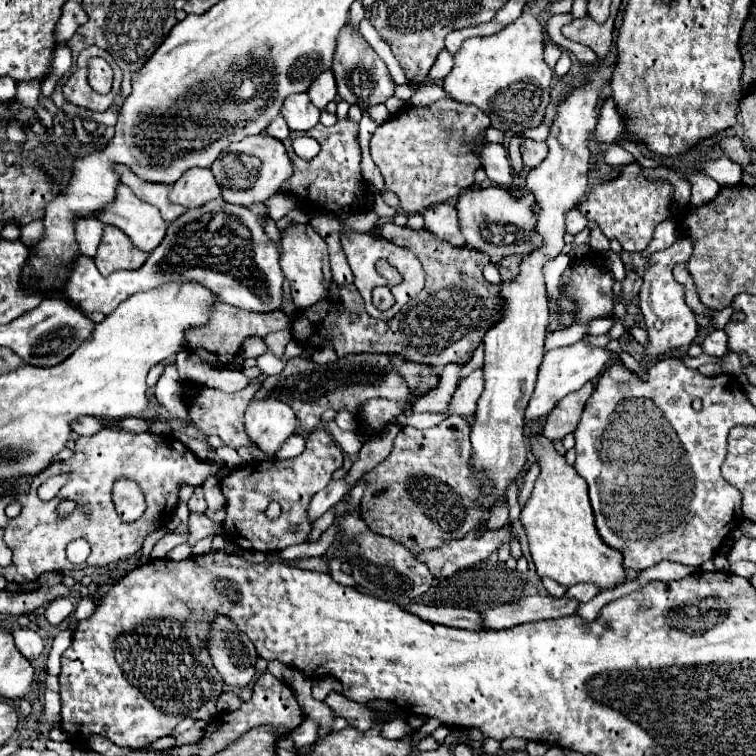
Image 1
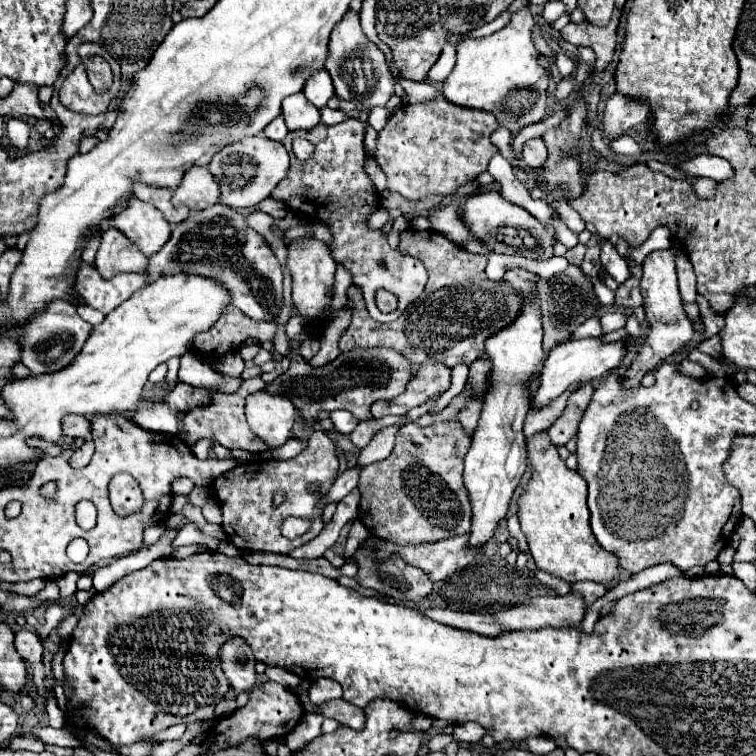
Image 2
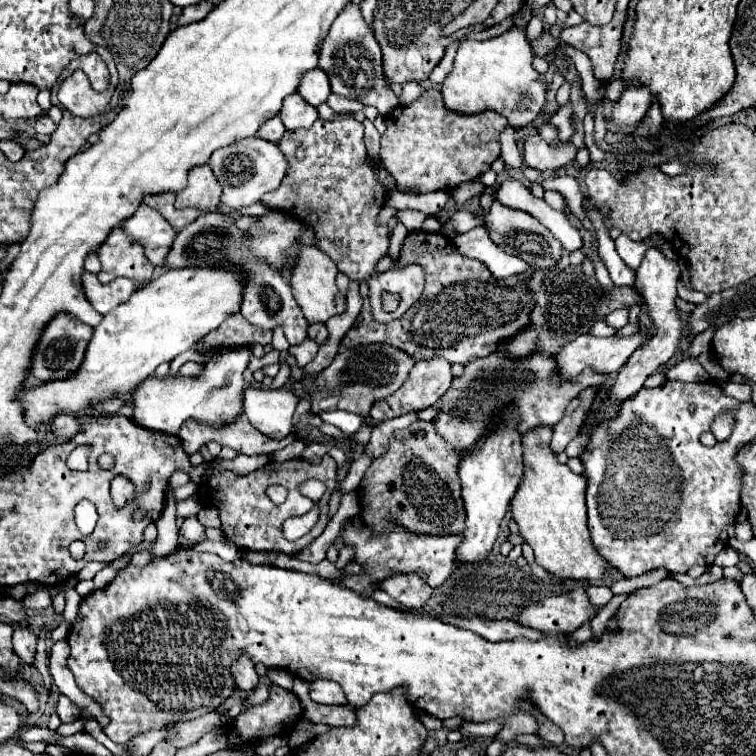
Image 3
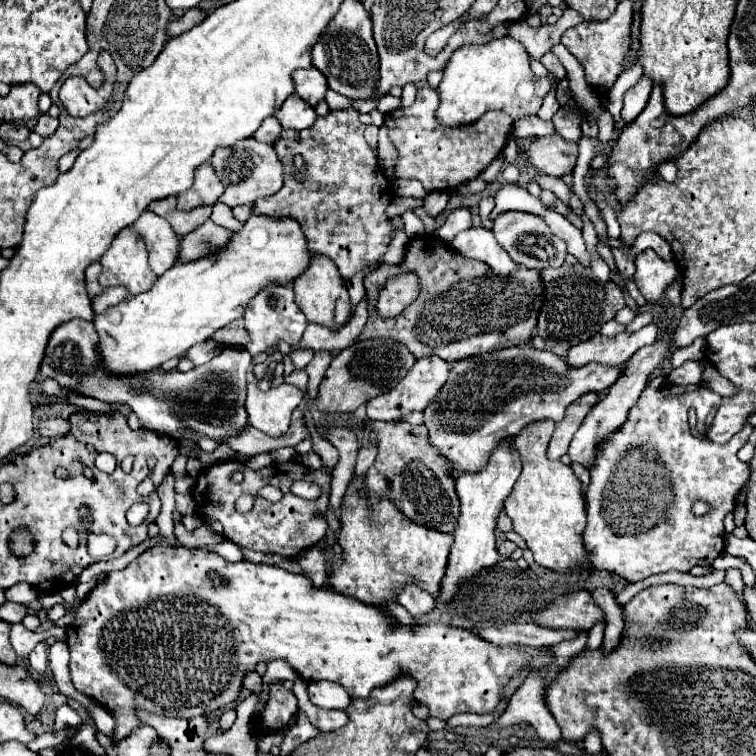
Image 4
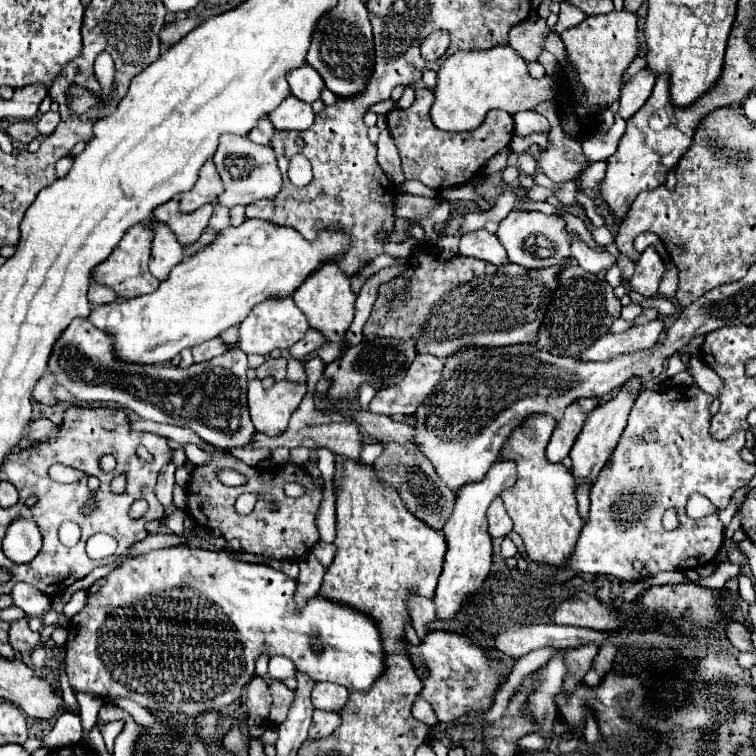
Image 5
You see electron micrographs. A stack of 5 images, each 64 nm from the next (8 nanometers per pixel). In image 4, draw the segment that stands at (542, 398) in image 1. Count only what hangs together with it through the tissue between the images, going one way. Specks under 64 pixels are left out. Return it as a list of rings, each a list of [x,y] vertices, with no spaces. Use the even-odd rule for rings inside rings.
[[[648,324],[640,328],[638,332],[622,332],[616,336],[594,336],[592,340],[586,340],[584,344],[578,344],[576,348],[570,348],[566,360],[572,364],[572,368],[580,368],[588,362],[600,362],[600,364],[620,364],[628,360],[636,350],[654,344],[658,338],[658,326]]]

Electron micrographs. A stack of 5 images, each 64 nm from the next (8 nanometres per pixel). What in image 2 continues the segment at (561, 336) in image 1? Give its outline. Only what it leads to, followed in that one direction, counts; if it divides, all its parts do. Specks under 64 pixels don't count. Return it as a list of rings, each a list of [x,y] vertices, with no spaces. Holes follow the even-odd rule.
[[[592,318],[592,320],[586,320],[586,322],[582,324],[582,328],[576,332],[576,336],[572,336],[572,338],[588,338],[588,336],[602,338],[604,334],[606,334],[606,332],[602,330],[600,320],[598,320],[598,318]]]

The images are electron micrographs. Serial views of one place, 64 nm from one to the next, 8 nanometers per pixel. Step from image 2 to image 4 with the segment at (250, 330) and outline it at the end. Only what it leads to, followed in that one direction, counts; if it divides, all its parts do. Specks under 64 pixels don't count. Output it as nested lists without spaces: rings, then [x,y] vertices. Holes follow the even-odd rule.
[[[242,318],[224,326],[220,332],[216,332],[214,340],[222,346],[244,346],[248,342],[248,334],[244,332],[244,322]]]

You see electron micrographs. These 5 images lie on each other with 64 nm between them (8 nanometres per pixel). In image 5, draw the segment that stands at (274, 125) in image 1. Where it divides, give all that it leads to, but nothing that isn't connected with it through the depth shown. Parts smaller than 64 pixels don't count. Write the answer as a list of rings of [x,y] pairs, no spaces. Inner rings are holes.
[[[262,118],[258,120],[258,124],[248,132],[248,138],[256,144],[270,144],[270,138],[276,130],[272,128],[272,122],[268,118]]]

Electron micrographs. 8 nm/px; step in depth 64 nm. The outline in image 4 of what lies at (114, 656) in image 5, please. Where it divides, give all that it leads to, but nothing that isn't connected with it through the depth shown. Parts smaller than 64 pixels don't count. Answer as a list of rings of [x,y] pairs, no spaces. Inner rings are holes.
[[[156,546],[146,550],[144,554],[140,554],[134,562],[130,562],[124,570],[118,572],[108,572],[104,580],[100,580],[88,594],[88,598],[80,604],[80,608],[76,610],[76,616],[72,620],[72,624],[66,628],[66,644],[70,648],[70,678],[72,684],[78,692],[94,698],[96,702],[100,702],[116,720],[118,728],[116,728],[116,736],[114,742],[122,740],[124,736],[128,736],[132,732],[132,728],[140,726],[142,722],[136,718],[134,708],[144,708],[148,712],[154,714],[162,714],[162,716],[174,716],[174,718],[194,718],[194,716],[204,716],[210,714],[218,708],[224,708],[228,704],[232,704],[240,690],[242,690],[242,680],[248,672],[254,670],[254,666],[258,662],[272,662],[272,660],[286,660],[306,682],[318,682],[318,680],[330,680],[330,682],[338,682],[342,684],[350,698],[368,698],[368,694],[382,684],[388,684],[390,680],[394,680],[400,674],[412,674],[418,680],[418,688],[414,692],[416,702],[422,702],[430,708],[430,716],[440,718],[440,720],[448,720],[454,714],[462,714],[462,712],[472,712],[472,714],[486,714],[492,712],[498,704],[500,704],[500,692],[502,688],[508,684],[508,680],[522,668],[528,664],[530,672],[540,670],[542,666],[552,662],[552,654],[548,648],[500,648],[494,646],[486,640],[482,640],[480,636],[468,632],[468,630],[460,630],[460,628],[450,628],[446,624],[428,624],[428,626],[398,626],[398,622],[394,622],[394,618],[390,618],[390,614],[386,610],[380,610],[376,606],[366,606],[350,596],[342,596],[332,592],[330,588],[314,588],[310,584],[310,580],[304,574],[292,574],[286,572],[282,568],[276,566],[268,566],[268,564],[254,564],[254,562],[228,562],[224,560],[220,554],[208,550],[208,548],[186,548],[186,546]]]

